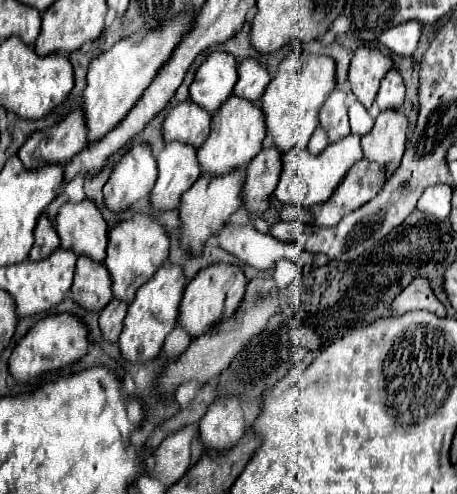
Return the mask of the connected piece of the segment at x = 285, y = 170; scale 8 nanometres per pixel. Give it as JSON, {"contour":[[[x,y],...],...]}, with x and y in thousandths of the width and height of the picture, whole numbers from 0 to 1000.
{"contour":[[[757,275],[731,291],[722,291],[705,312],[687,316],[674,304],[639,300],[619,312],[617,348],[608,377],[600,385],[600,401],[613,413],[635,413],[635,417],[665,417],[678,421],[687,413],[709,413],[722,405],[731,385],[744,377],[744,368],[757,360],[761,344],[796,320],[792,296],[788,296],[788,275]]]}

